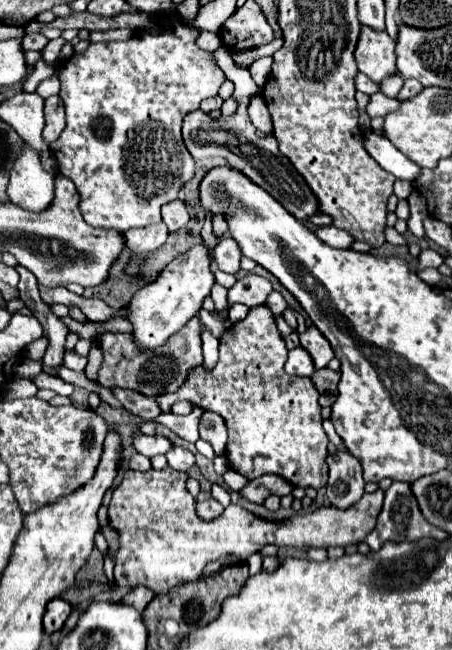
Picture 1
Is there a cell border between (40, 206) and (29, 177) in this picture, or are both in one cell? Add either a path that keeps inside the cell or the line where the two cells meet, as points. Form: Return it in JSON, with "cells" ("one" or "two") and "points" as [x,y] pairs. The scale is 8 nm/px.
{"cells":"one","points":[[41,192]]}

